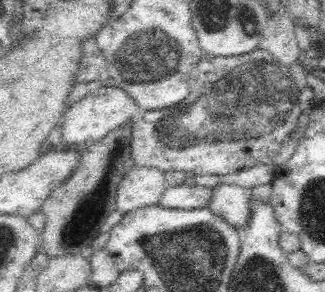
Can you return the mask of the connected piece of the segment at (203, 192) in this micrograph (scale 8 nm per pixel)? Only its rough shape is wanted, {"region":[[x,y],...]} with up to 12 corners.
{"region":[[169,184],[157,200],[167,209],[208,205],[212,188]]}

